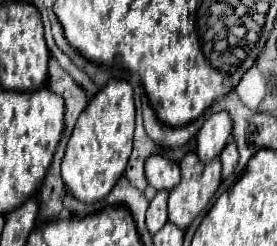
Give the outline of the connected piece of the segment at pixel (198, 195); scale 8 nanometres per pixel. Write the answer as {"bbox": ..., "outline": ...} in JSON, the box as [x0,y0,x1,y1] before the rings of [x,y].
{"bbox":[169,151,221,229],"outline":[[[189,151],[181,167],[181,183],[169,193],[169,221],[181,229],[209,207],[221,183],[221,161],[215,157],[209,163],[201,163],[195,151]]]}

